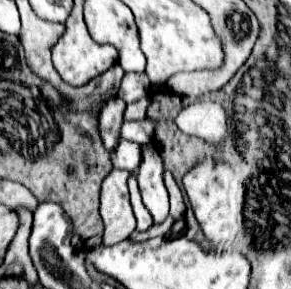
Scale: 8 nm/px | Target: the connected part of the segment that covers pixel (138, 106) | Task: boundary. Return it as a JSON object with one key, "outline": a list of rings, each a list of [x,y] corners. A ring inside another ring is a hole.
{"outline":[[[143,97],[141,101],[137,101],[137,103],[131,103],[131,105],[127,105],[125,109],[125,115],[123,115],[124,120],[142,120],[143,117],[145,117],[145,109],[147,109],[147,103],[149,103],[149,99],[147,99],[147,97]]]}

